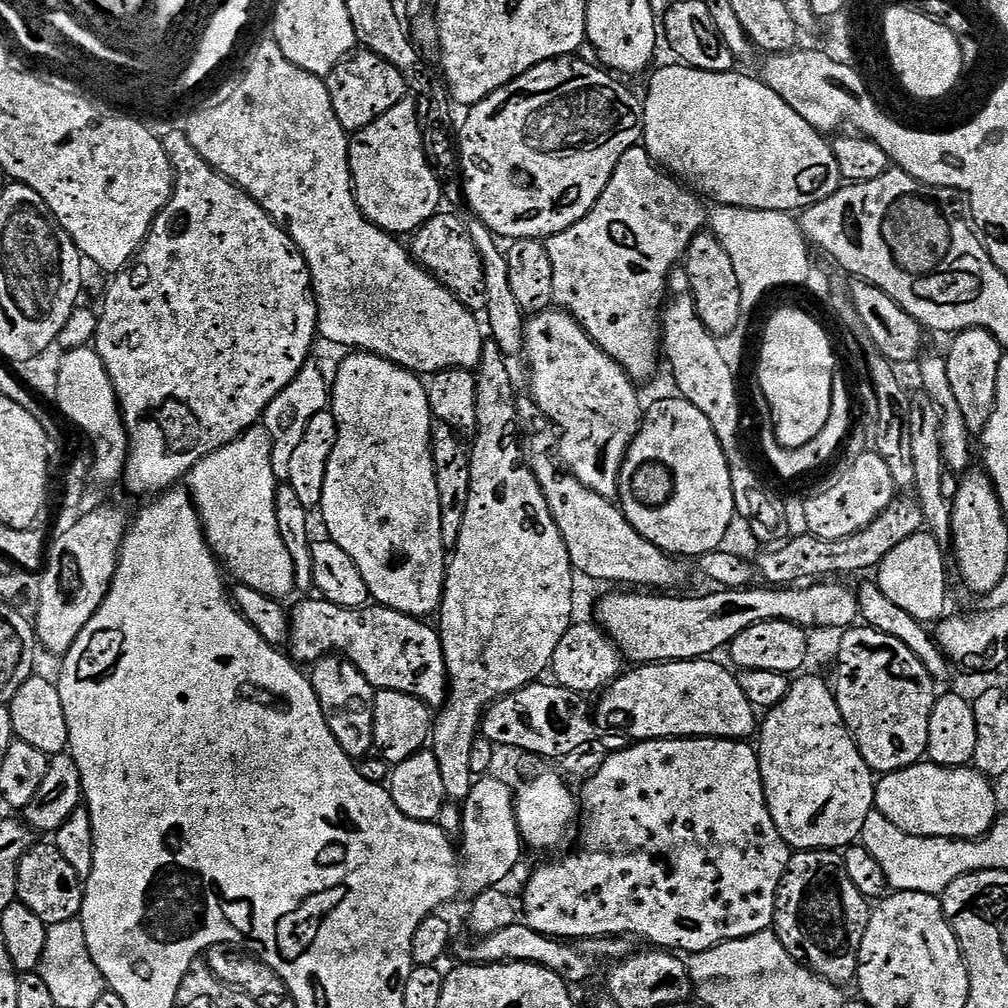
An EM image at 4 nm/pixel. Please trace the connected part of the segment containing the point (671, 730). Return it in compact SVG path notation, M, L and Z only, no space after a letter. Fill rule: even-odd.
M712 658L674 660L625 671L603 689L599 719L602 724L604 719L606 727L633 736L631 739L636 742L701 736L747 741L748 735L758 728L757 709L742 694L739 679L714 661Z

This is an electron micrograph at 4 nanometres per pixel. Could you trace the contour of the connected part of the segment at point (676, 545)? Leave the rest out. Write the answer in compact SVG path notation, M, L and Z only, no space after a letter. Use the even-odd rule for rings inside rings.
M683 398L676 400L656 400L647 405L643 413L640 429L632 439L632 445L624 456L620 466L620 491L618 507L624 513L634 530L654 546L677 558L693 556L699 558L708 552L715 552L728 536L732 520L737 519L734 506L734 494L730 486L728 459L710 426L706 414L698 410L690 401ZM632 464L648 464L644 472L632 468Z

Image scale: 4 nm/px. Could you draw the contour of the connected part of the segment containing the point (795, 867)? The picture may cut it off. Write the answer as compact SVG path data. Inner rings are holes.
M796 850L784 871L782 882L776 895L776 909L772 919L772 928L782 942L782 946L804 968L808 968L815 976L829 980L831 984L844 986L856 975L856 963L860 953L860 943L866 934L869 901L850 882L850 874L846 874L843 855L836 850Z

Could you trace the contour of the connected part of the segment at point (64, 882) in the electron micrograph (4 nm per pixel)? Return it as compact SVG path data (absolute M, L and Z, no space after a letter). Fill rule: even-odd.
M55 846L29 847L16 867L16 900L24 904L46 926L74 920L79 917L84 901L81 877L74 874L70 864L62 858Z

